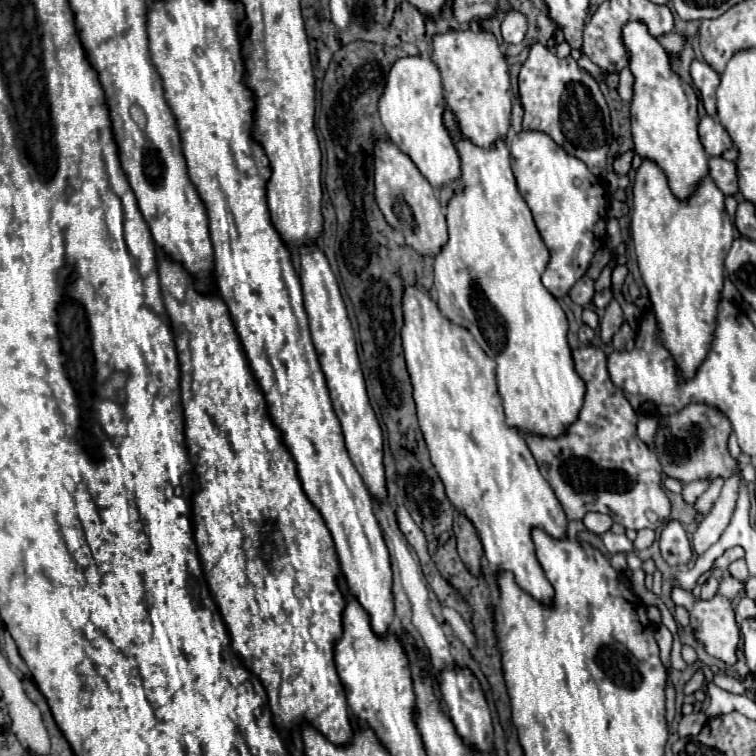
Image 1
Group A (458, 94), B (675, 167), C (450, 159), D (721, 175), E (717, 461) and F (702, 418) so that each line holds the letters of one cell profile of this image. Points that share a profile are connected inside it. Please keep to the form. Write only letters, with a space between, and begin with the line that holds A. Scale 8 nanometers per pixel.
A
B
C
D
E F

